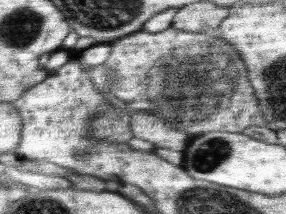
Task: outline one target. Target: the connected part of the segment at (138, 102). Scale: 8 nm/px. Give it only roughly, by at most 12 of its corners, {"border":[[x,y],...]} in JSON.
{"border":[[216,32],[112,43],[111,93],[187,135],[270,125]]}

